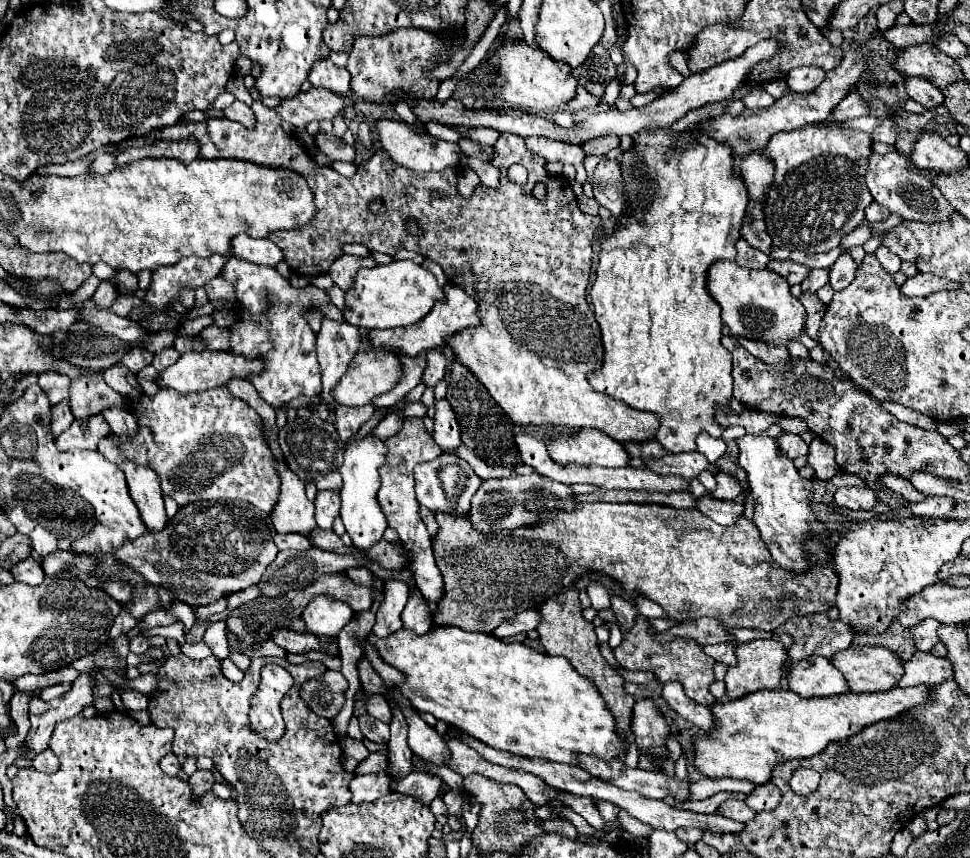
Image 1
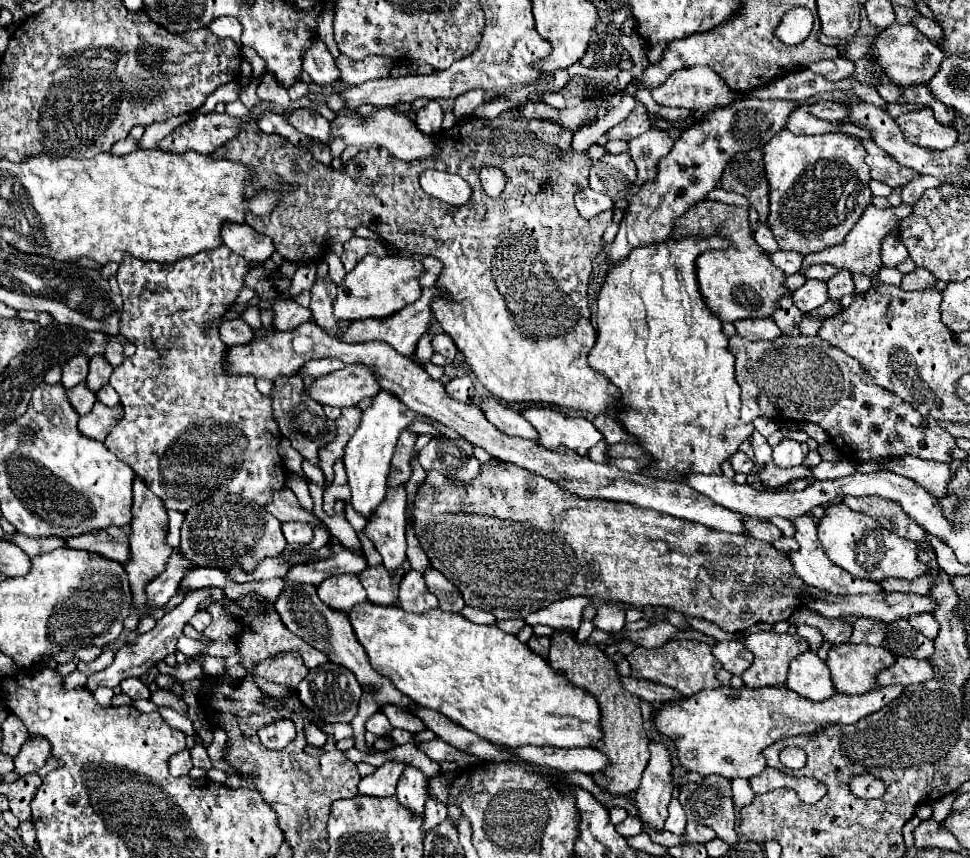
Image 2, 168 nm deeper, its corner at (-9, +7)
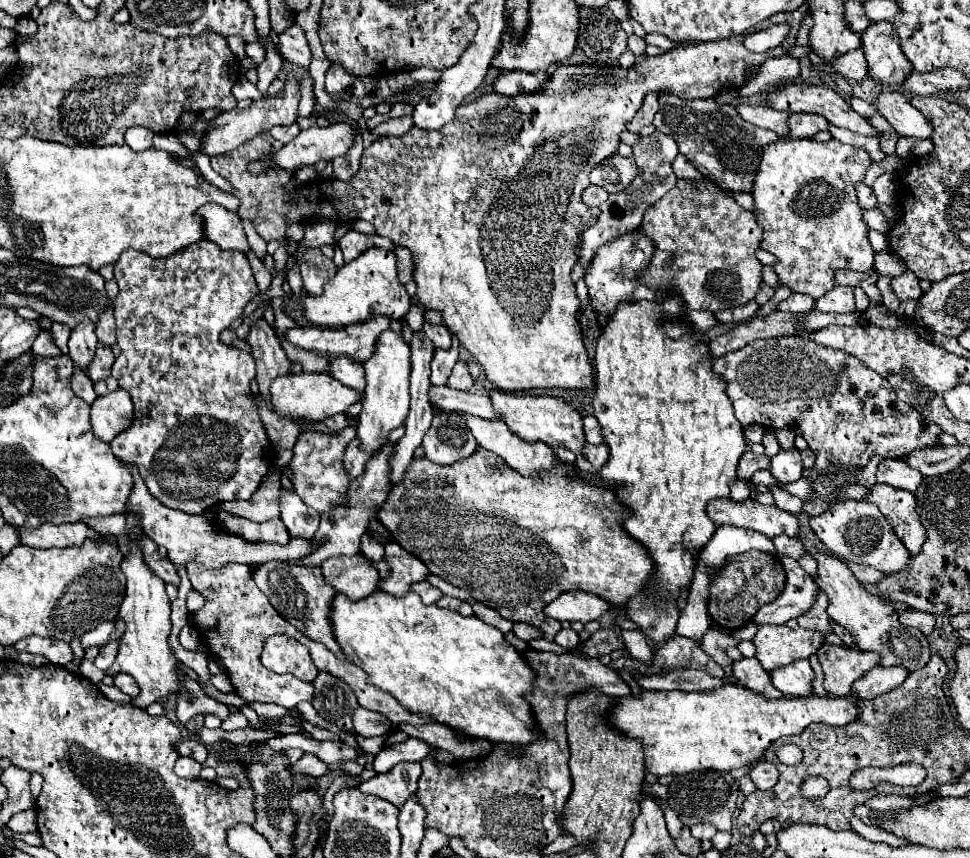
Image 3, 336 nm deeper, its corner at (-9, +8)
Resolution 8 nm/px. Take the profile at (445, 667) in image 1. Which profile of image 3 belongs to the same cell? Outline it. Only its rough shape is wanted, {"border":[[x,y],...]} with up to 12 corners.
{"border":[[414,591],[336,593],[366,681],[492,743],[536,739],[534,671]]}

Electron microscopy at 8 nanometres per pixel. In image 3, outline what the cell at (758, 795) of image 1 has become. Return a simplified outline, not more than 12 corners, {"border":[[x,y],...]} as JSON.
{"border":[[758,761],[750,771],[758,789],[776,785],[779,773],[772,763]]}

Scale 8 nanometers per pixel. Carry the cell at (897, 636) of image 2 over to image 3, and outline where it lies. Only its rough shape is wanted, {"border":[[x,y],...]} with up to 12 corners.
{"border":[[818,553],[828,615],[878,653],[916,671],[928,639],[900,625],[892,603],[862,589],[840,559]]}

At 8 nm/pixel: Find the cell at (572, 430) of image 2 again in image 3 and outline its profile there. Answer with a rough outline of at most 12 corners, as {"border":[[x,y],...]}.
{"border":[[488,393],[524,441],[584,447],[582,417],[562,397]]}

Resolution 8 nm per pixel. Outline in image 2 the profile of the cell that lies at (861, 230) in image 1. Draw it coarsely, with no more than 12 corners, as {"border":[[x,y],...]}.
{"border":[[901,203],[868,206],[846,240],[804,258],[814,262],[874,274],[880,242],[912,213]]}

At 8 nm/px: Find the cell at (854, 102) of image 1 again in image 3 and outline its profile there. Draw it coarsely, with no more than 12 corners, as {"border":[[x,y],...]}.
{"border":[[812,113],[788,117],[788,139],[810,139],[828,127]]}

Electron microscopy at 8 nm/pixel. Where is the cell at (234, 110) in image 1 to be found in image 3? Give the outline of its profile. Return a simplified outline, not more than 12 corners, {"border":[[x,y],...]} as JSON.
{"border":[[294,123],[290,127],[274,127],[272,133],[278,141],[290,143],[300,133]]}

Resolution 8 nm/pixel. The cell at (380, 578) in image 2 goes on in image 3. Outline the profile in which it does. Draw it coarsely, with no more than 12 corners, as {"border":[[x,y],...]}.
{"border":[[398,543],[386,545],[392,575],[378,583],[390,595],[402,595],[430,571]]}

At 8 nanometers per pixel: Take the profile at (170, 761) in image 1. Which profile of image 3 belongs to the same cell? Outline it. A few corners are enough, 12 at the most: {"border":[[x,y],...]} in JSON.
{"border":[[178,757],[176,775],[184,779],[200,777],[200,763]]}

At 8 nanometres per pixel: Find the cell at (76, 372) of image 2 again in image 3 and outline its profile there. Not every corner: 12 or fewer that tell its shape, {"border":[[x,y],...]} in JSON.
{"border":[[90,319],[80,321],[70,335],[70,357],[86,369],[96,351]]}

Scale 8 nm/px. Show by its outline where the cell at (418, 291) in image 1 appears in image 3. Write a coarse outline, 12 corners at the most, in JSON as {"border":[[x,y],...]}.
{"border":[[368,249],[302,299],[316,327],[402,319],[396,255]]}

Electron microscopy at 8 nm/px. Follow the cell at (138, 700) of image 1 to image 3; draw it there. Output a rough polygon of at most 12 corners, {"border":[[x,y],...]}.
{"border":[[114,675],[114,685],[130,697],[140,689],[130,675]]}

